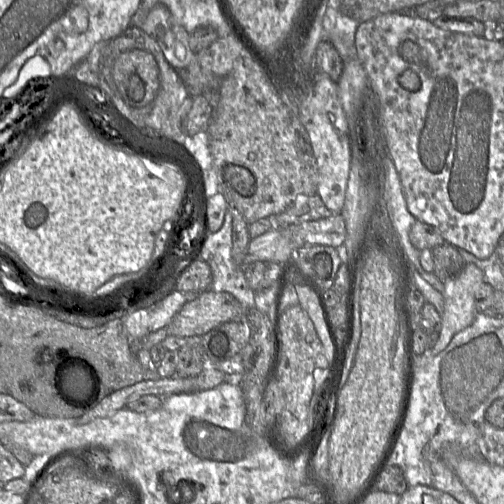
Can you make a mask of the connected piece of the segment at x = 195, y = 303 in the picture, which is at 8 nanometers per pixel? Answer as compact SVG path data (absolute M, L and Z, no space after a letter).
M209 289L180 309L166 327L167 334L181 337L203 336L218 325L242 316L244 308L235 297Z

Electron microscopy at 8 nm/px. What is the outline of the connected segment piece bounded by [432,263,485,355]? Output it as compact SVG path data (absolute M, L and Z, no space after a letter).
M464 264L458 274L443 282L444 312L433 355L443 351L454 335L470 326L477 313L475 293L484 282L483 272L475 264Z

